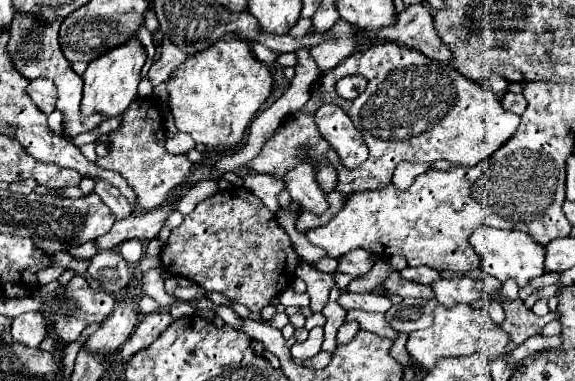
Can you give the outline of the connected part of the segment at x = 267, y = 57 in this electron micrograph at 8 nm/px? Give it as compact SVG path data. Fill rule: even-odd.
M255 42L252 47L252 51L254 56L264 63L273 63L275 62L277 56L279 55L278 52L273 52L269 50L266 46L263 46L260 43Z

